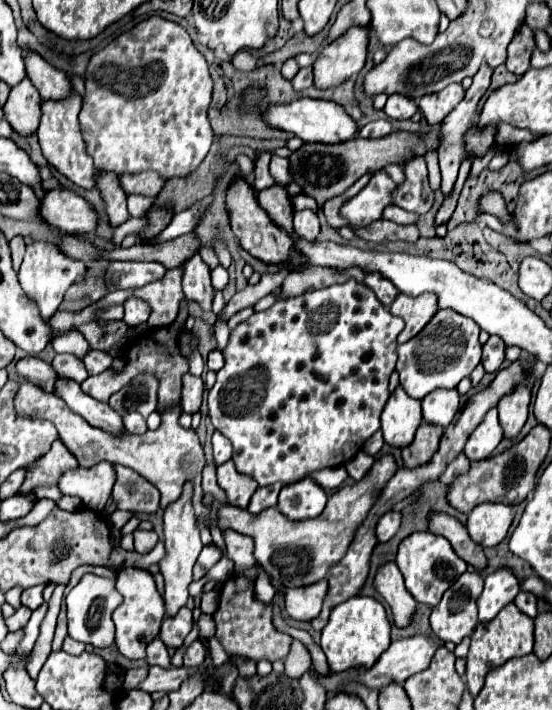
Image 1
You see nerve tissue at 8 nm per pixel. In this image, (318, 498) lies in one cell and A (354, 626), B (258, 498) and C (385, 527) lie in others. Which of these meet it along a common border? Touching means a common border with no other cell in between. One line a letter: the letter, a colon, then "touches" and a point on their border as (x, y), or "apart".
A: apart
B: touches (278, 495)
C: apart

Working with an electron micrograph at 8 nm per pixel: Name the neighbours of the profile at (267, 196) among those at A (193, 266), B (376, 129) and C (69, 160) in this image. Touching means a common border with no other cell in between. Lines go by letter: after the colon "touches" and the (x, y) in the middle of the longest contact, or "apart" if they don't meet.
A: apart
B: apart
C: apart

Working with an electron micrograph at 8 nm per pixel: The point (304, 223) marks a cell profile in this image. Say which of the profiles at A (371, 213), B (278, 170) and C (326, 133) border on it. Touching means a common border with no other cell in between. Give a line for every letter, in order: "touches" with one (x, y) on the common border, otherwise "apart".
A: apart
B: apart
C: apart

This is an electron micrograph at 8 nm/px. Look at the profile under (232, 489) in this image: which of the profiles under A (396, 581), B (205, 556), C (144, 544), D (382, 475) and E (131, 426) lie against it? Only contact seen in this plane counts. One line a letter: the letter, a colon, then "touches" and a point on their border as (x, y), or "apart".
A: apart
B: apart
C: apart
D: touches (237, 506)
E: apart

